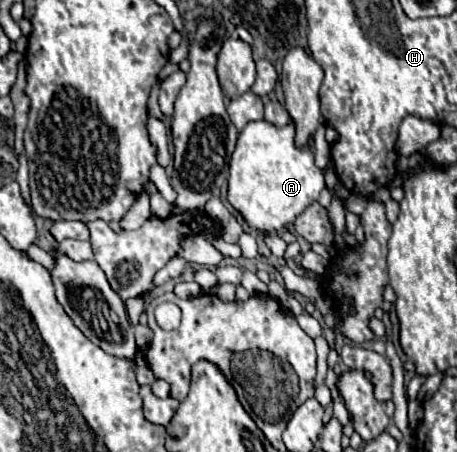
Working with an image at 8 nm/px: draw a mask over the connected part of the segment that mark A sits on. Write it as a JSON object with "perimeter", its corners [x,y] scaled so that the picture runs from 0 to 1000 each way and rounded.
{"perimeter":[[[560,265],[538,274],[530,296],[521,301],[516,332],[503,354],[503,389],[499,389],[499,447],[534,478],[534,487],[565,509],[600,513],[626,496],[639,496],[643,482],[665,469],[683,447],[700,438],[700,425],[713,416],[713,376],[696,372],[687,358],[687,319],[670,314],[661,327],[643,314],[648,274],[630,270],[626,279],[600,279],[582,265]]]}

